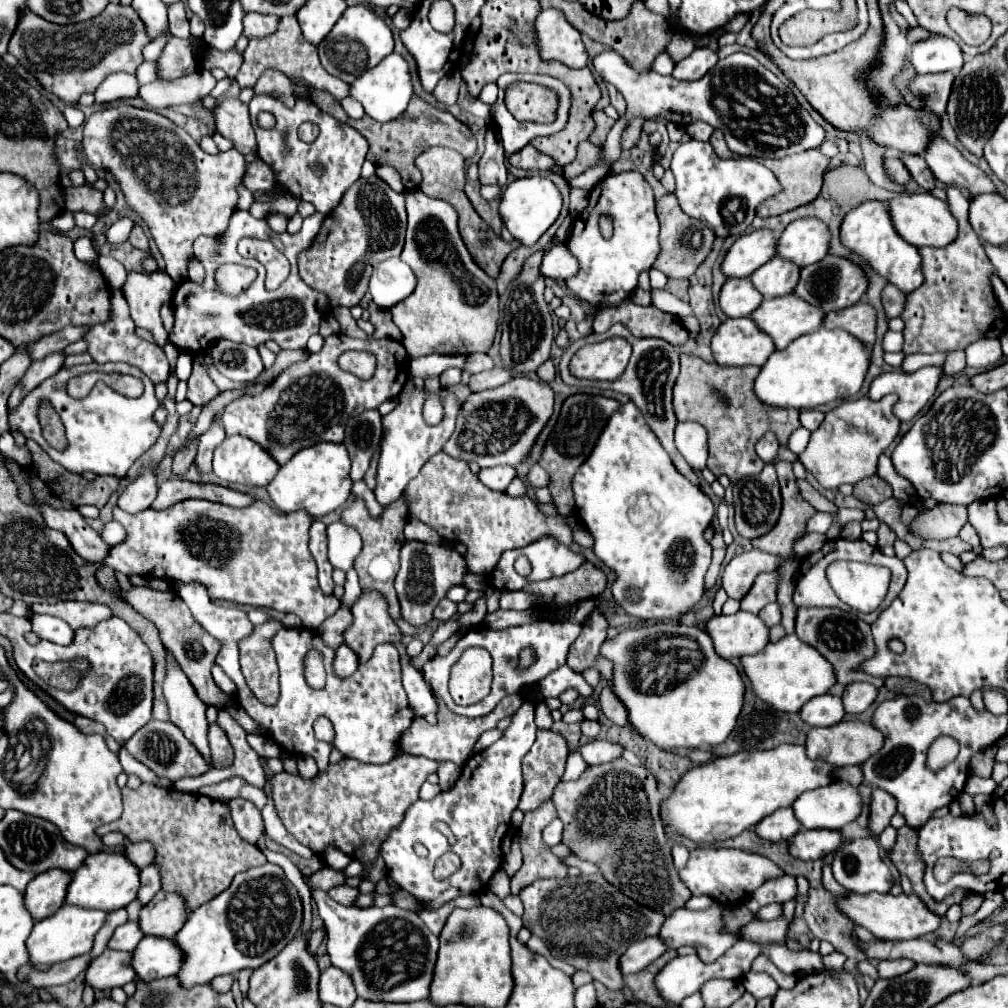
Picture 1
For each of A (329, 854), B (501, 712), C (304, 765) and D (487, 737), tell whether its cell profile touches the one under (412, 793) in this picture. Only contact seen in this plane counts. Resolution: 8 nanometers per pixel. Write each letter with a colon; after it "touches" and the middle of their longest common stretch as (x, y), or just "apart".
A: touches (338, 847)
B: touches (417, 755)
C: touches (305, 778)
D: apart

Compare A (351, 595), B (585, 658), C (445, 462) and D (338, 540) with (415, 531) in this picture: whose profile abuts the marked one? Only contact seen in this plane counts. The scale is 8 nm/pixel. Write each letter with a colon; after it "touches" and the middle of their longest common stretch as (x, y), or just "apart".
A: apart
B: apart
C: touches (430, 527)
D: apart

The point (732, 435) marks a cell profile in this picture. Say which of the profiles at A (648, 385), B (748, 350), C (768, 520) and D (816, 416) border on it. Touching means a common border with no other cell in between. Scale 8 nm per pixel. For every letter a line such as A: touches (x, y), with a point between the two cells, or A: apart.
A: touches (672, 388)
B: touches (736, 366)
C: touches (749, 475)
D: touches (799, 419)

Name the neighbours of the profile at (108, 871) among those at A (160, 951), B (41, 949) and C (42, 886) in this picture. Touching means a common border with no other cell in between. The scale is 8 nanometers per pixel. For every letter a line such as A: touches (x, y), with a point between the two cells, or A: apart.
A: apart
B: touches (85, 908)
C: touches (66, 888)

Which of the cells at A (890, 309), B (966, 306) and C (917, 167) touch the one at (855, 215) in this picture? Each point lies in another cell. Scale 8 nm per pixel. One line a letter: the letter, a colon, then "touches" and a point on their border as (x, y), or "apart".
A: touches (897, 288)
B: touches (921, 272)
C: apart

